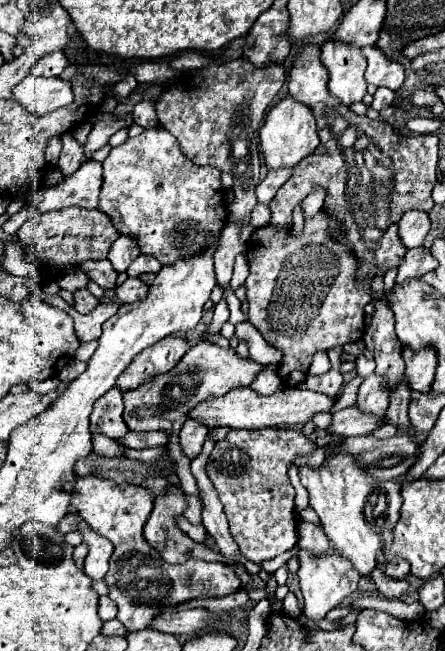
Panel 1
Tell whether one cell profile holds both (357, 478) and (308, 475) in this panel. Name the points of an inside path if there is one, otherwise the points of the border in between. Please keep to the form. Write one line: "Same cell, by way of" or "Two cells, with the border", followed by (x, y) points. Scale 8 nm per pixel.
Same cell, by way of (360, 493), (343, 510)

